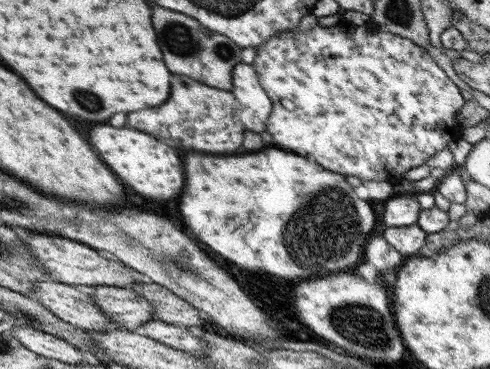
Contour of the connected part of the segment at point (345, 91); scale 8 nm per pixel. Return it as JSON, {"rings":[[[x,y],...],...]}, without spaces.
{"rings":[[[343,23],[323,28],[316,24],[310,30],[283,31],[255,48],[256,55],[254,61],[250,64],[256,72],[257,82],[265,94],[269,97],[272,104],[271,114],[267,118],[267,132],[273,138],[273,144],[291,150],[299,156],[311,159],[319,166],[330,170],[331,172],[343,176],[356,176],[362,180],[376,180],[388,182],[391,178],[403,178],[403,172],[410,168],[425,163],[430,156],[443,150],[448,146],[448,142],[456,141],[460,138],[461,128],[456,123],[456,110],[461,108],[465,102],[459,93],[460,90],[447,78],[443,70],[431,59],[426,50],[410,42],[407,38],[388,34],[386,31],[378,30],[376,26],[359,27],[355,25],[345,25]]]}

